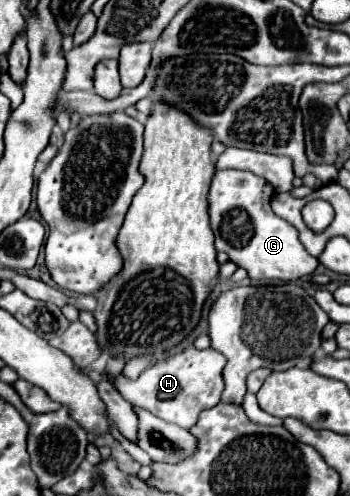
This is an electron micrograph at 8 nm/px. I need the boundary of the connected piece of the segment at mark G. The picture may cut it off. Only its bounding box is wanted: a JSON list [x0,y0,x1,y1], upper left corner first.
[209,169,319,281]

